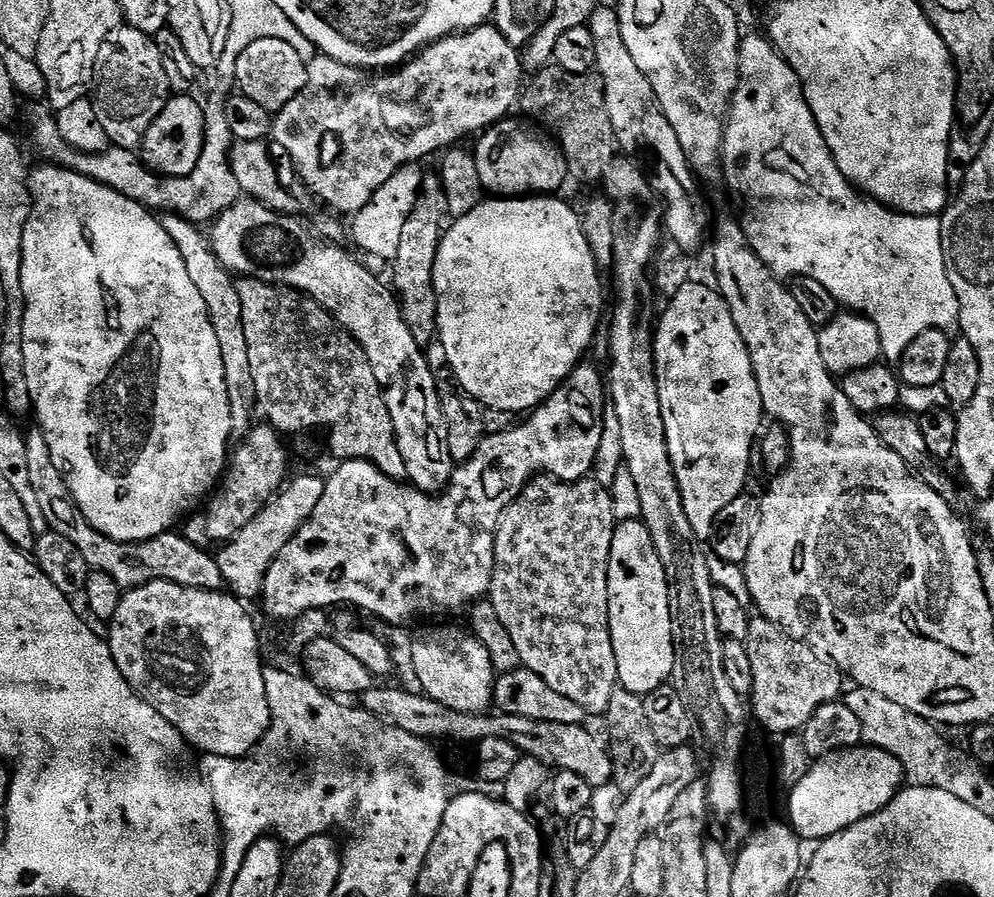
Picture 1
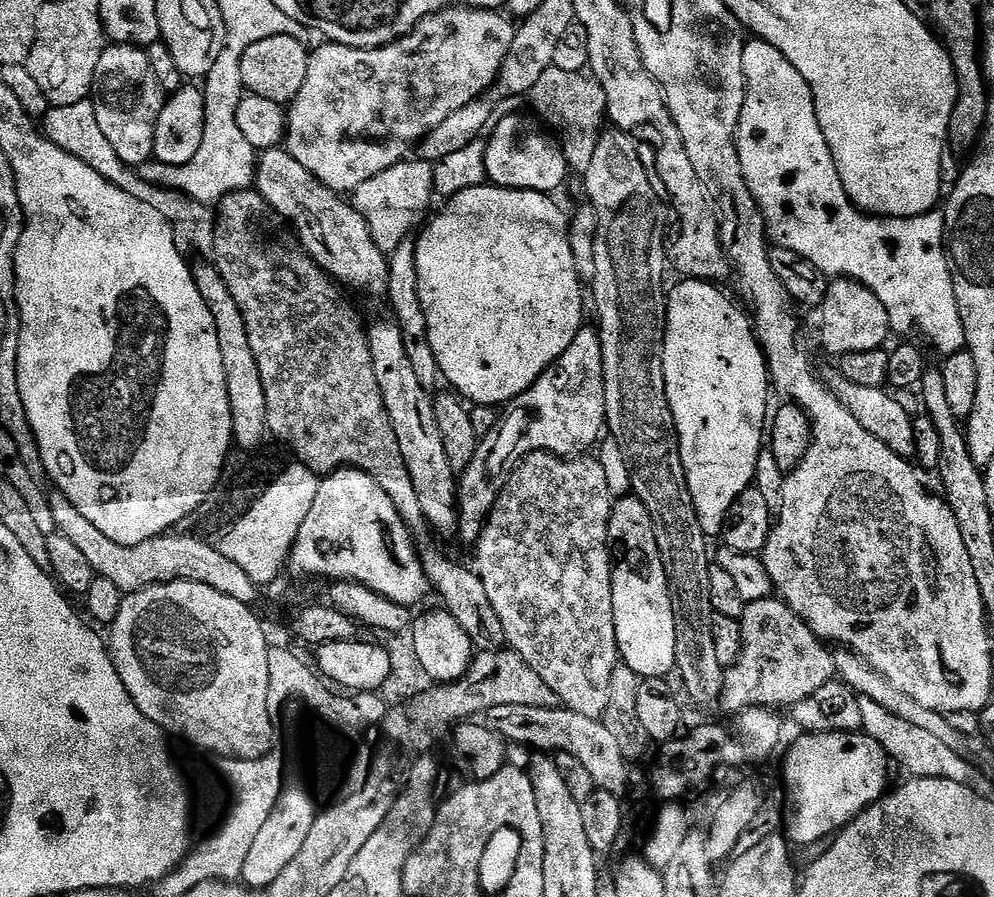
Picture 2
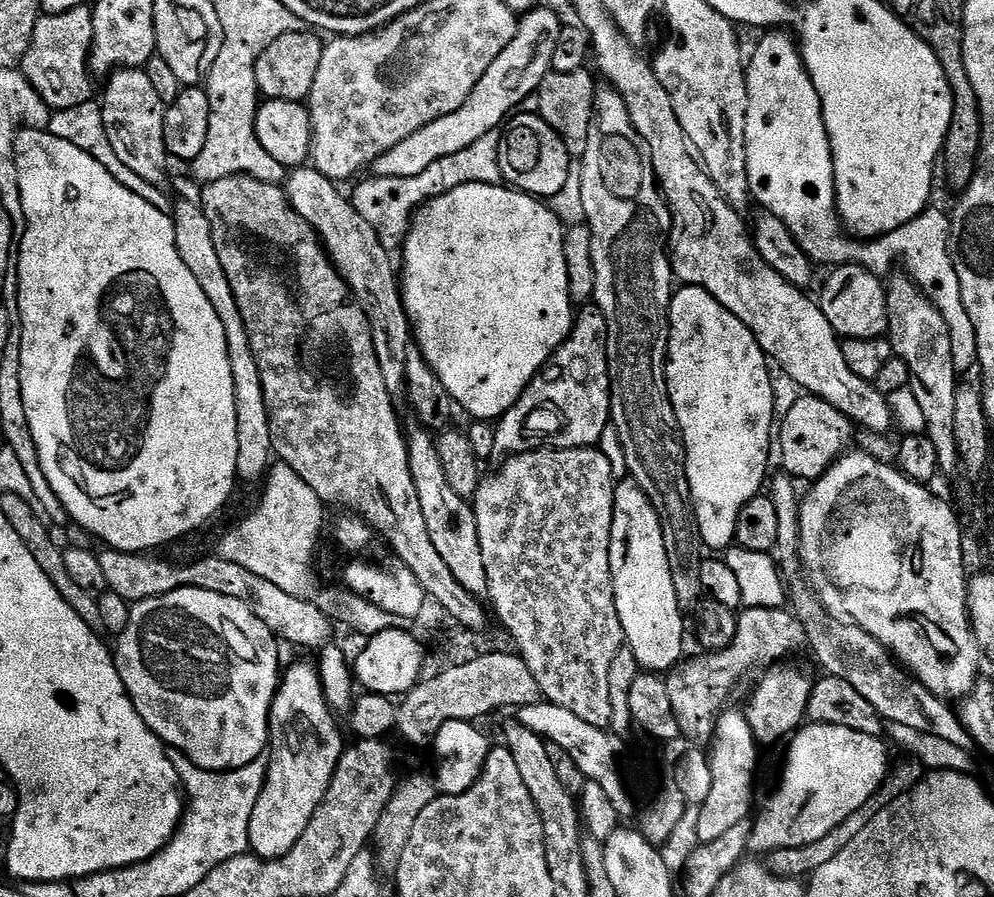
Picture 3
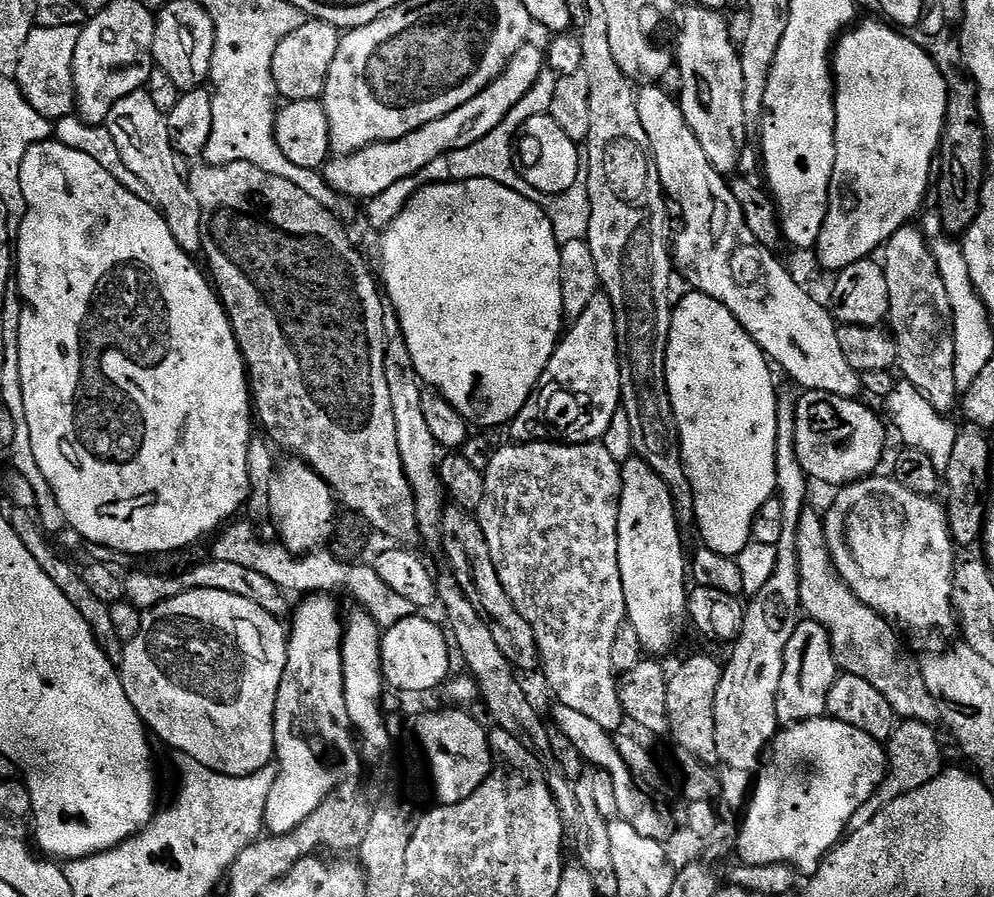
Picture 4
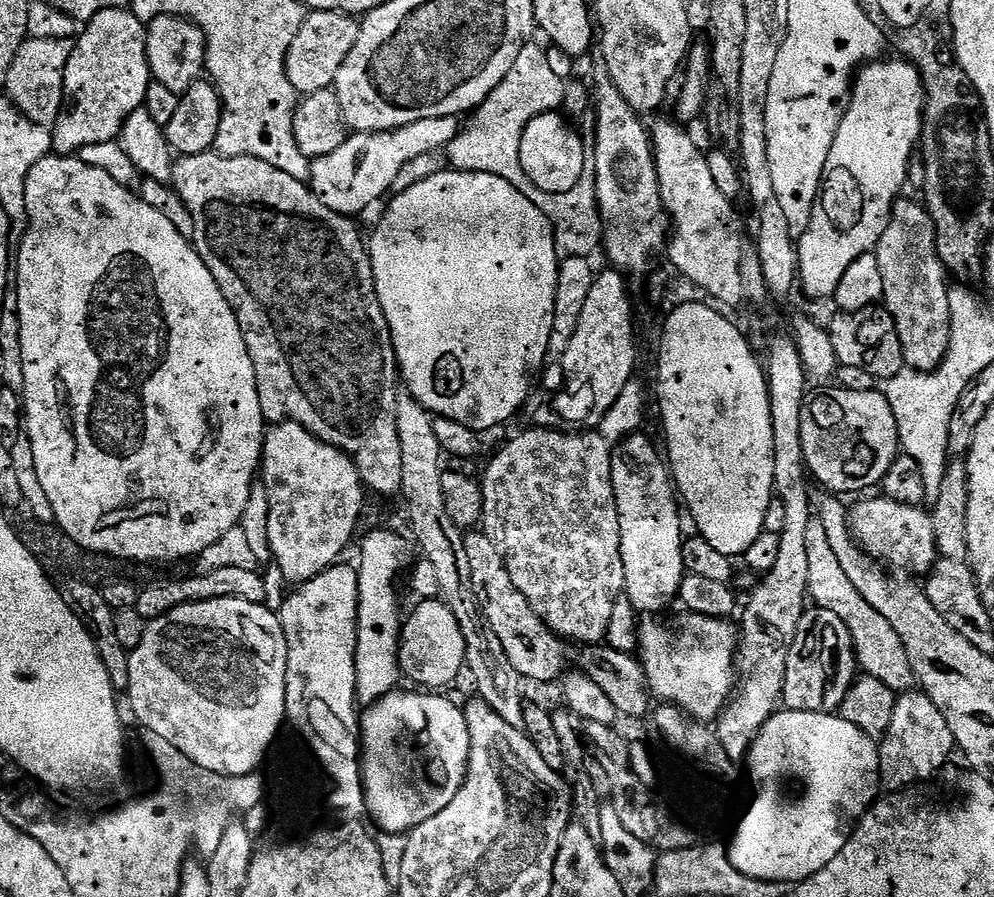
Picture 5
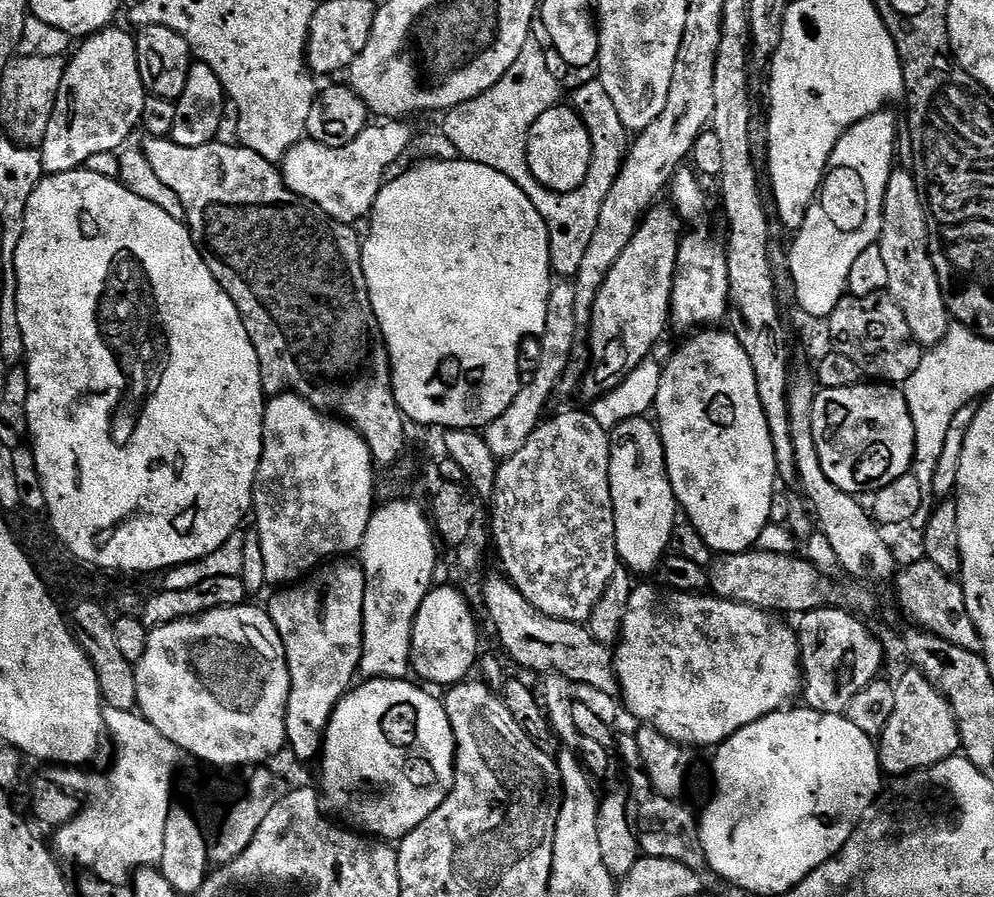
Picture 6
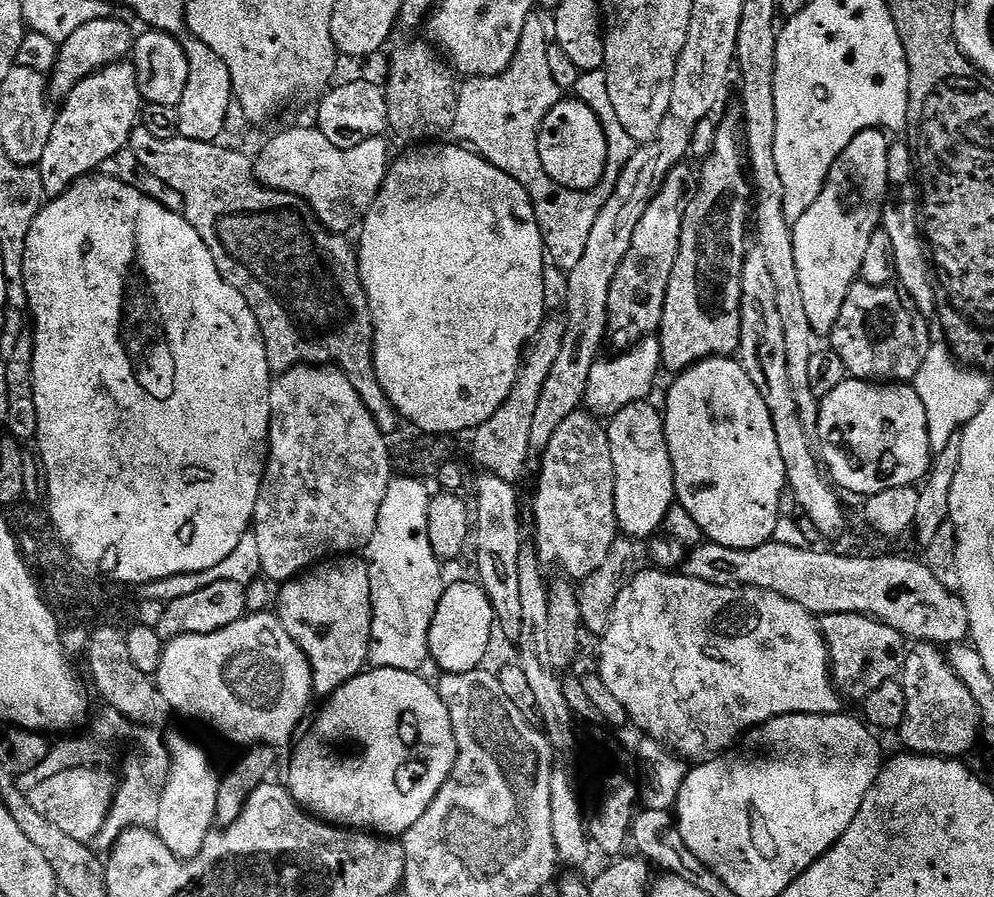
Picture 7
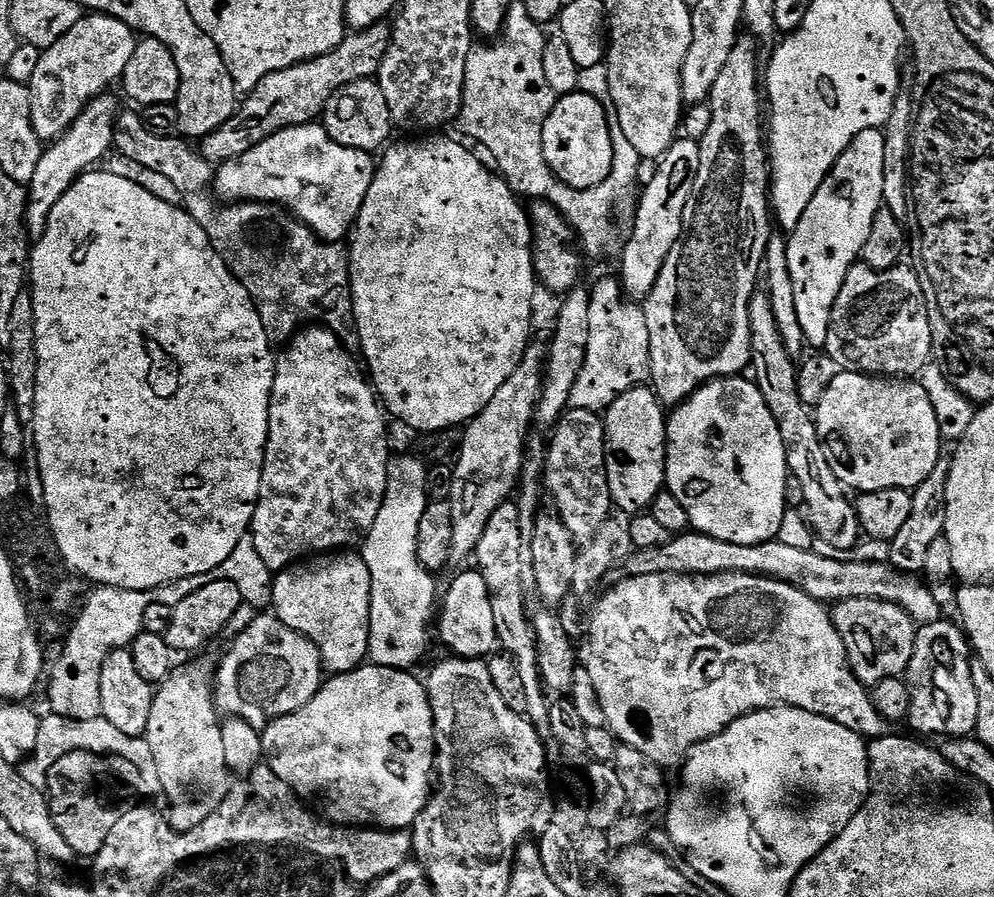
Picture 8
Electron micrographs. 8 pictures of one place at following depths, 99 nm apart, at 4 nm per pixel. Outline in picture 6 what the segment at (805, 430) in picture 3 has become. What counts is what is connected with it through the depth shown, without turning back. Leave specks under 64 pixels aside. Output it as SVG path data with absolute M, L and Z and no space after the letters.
M861 382L842 390L820 388L814 398L814 444L818 446L826 478L843 492L875 494L890 486L890 482L909 475L916 458L916 434L903 391L887 382Z

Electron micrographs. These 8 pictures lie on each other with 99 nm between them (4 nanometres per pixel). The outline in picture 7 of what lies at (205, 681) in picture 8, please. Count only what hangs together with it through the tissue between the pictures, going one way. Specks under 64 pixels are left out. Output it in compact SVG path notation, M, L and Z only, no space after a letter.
M182 740L172 742L170 748L168 780L160 796L154 830L166 848L180 860L193 860L214 830L222 778L200 747Z

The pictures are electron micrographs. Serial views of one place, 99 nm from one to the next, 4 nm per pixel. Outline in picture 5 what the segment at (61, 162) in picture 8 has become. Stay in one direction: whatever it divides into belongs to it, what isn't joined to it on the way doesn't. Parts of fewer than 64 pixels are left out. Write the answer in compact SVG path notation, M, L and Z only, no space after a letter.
M104 8L96 17L87 21L83 28L84 33L75 37L70 62L66 62L64 108L52 129L52 147L61 156L77 154L86 146L115 141L126 118L144 106L146 90L153 83L152 71L148 69L146 58L148 29L145 21L139 20L128 8Z

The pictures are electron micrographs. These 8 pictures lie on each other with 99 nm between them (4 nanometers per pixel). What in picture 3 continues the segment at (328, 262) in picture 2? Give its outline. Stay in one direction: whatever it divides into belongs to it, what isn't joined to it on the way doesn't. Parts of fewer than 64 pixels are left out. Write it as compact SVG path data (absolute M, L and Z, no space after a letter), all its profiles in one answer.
M314 166L291 169L286 176L288 201L320 235L328 257L362 306L370 322L378 366L382 366L382 378L386 378L386 390L390 390L392 397L400 398L406 392L406 354L414 344L412 321L408 319L408 311L404 308L402 280L397 265L396 268L392 265L393 253L382 246L378 234L355 209L351 199L347 195L344 197L336 188L339 187L334 181L323 176Z

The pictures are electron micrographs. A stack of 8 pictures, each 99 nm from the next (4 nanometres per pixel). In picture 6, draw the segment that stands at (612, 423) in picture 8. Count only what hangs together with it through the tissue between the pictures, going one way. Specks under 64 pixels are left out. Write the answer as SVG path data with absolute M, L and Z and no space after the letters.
M648 416L630 418L611 429L610 494L621 565L632 574L655 573L669 555L672 531L678 523L678 505L668 477L659 427Z

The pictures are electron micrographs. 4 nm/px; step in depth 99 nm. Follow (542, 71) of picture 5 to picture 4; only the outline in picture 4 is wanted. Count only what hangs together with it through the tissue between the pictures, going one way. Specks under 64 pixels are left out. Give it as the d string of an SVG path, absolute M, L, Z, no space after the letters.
M544 70L534 82L533 88L506 114L505 120L501 124L494 126L494 130L490 130L490 134L486 134L486 138L478 138L478 142L474 142L470 146L449 152L447 156L434 158L433 162L430 162L418 174L400 179L389 189L372 197L367 201L365 207L369 224L378 232L384 231L402 212L409 198L427 184L449 183L453 180L493 180L539 204L550 218L559 244L587 240L590 230L590 194L588 193L587 175L581 174L577 178L576 184L570 186L570 190L557 196L548 196L544 192L534 190L534 186L530 186L530 182L524 180L520 175L517 161L514 159L514 141L517 139L520 127L530 118L547 113L550 98L554 98L554 86L557 79L555 72Z

